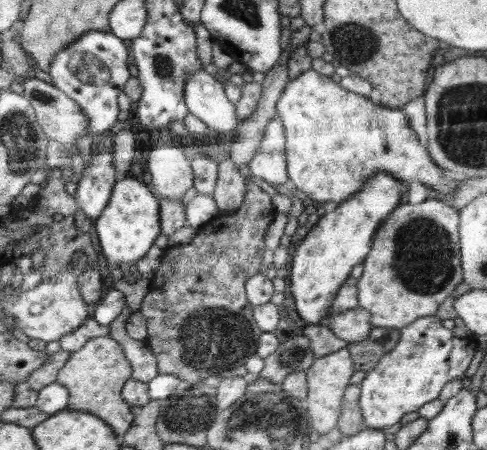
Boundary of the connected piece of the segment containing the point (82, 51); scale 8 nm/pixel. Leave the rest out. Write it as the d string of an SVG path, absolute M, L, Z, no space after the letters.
M91 31L67 45L61 50L50 66L49 76L59 90L81 105L82 109L90 117L90 133L81 138L78 144L78 152L84 160L89 159L93 139L99 132L109 130L117 121L119 107L117 96L124 89L125 83L131 78L127 65L127 46L122 38L115 36L110 31Z

